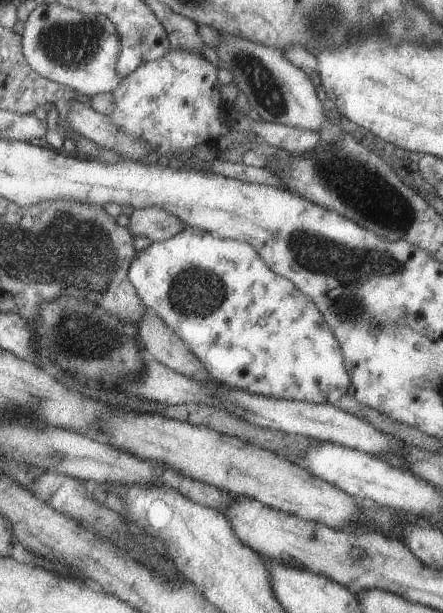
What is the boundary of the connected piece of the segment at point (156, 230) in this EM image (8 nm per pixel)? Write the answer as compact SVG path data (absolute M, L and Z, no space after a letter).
M131 209L129 211L129 235L131 237L147 237L151 243L167 241L181 233L185 227L175 215L169 215L165 209Z

